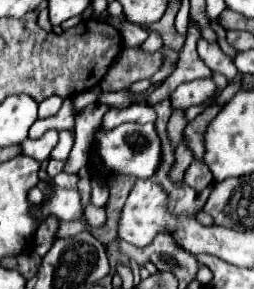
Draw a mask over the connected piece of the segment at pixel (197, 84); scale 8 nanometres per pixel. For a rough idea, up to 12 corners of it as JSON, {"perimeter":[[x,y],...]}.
{"perimeter":[[212,78],[180,84],[172,108],[204,104],[216,84]]}

